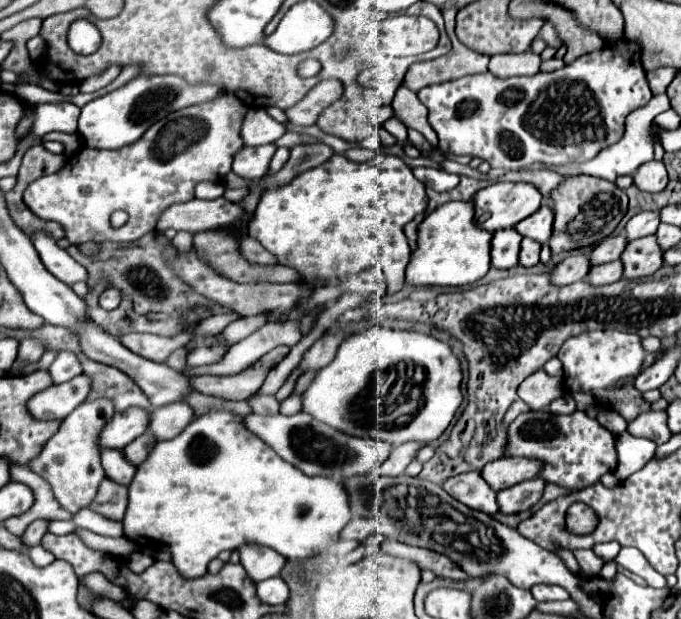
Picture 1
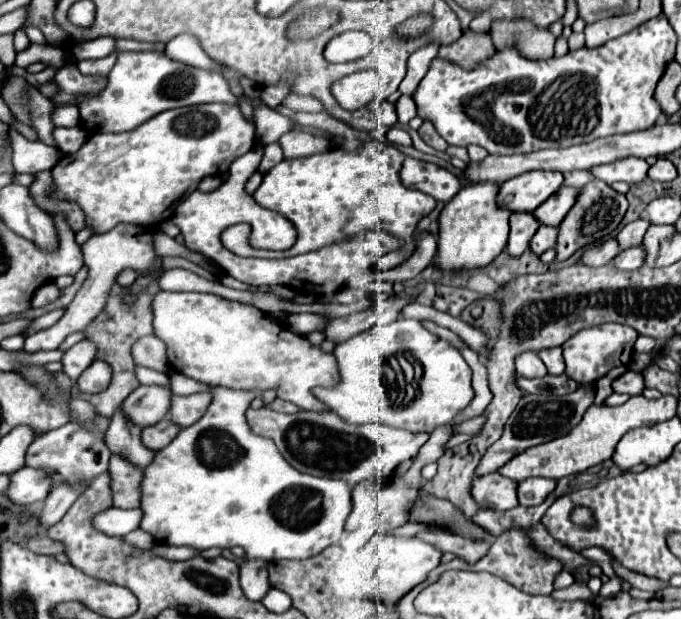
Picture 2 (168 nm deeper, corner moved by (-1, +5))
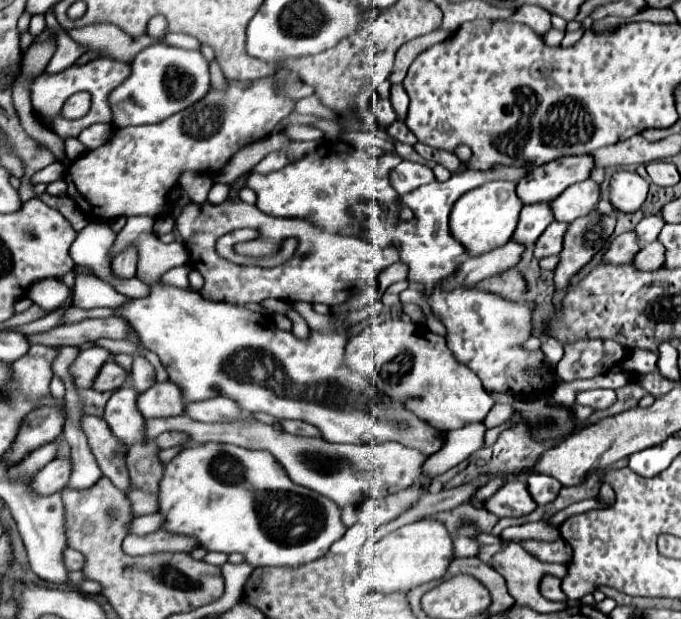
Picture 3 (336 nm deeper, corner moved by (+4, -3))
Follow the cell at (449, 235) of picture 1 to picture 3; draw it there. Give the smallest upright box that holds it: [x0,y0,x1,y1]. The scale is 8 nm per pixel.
[449,180,523,256]

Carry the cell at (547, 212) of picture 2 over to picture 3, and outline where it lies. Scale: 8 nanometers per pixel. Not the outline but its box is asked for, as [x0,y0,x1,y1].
[551,180,601,224]

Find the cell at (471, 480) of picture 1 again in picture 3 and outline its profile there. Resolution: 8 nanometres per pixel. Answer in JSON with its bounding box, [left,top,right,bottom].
[485,478,537,518]

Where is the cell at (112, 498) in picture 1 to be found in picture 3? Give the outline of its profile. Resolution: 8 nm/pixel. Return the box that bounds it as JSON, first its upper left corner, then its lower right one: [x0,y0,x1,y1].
[127,444,163,514]

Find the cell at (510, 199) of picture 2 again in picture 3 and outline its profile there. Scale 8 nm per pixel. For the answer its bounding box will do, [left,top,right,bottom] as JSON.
[517,156,595,204]

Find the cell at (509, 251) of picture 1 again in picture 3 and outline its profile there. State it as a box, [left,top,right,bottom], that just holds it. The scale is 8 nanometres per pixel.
[515,204,553,246]

